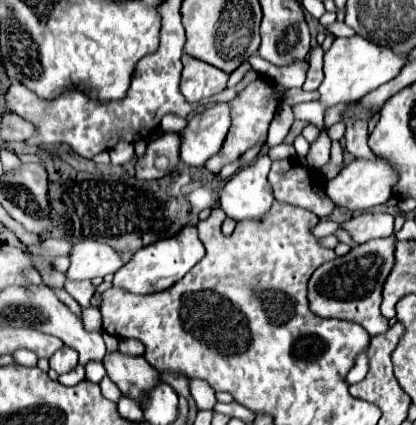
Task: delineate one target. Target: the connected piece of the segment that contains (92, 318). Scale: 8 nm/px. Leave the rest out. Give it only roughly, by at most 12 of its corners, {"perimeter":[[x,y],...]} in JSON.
{"perimeter":[[83,308],[83,326],[86,330],[102,328],[98,308]]}

